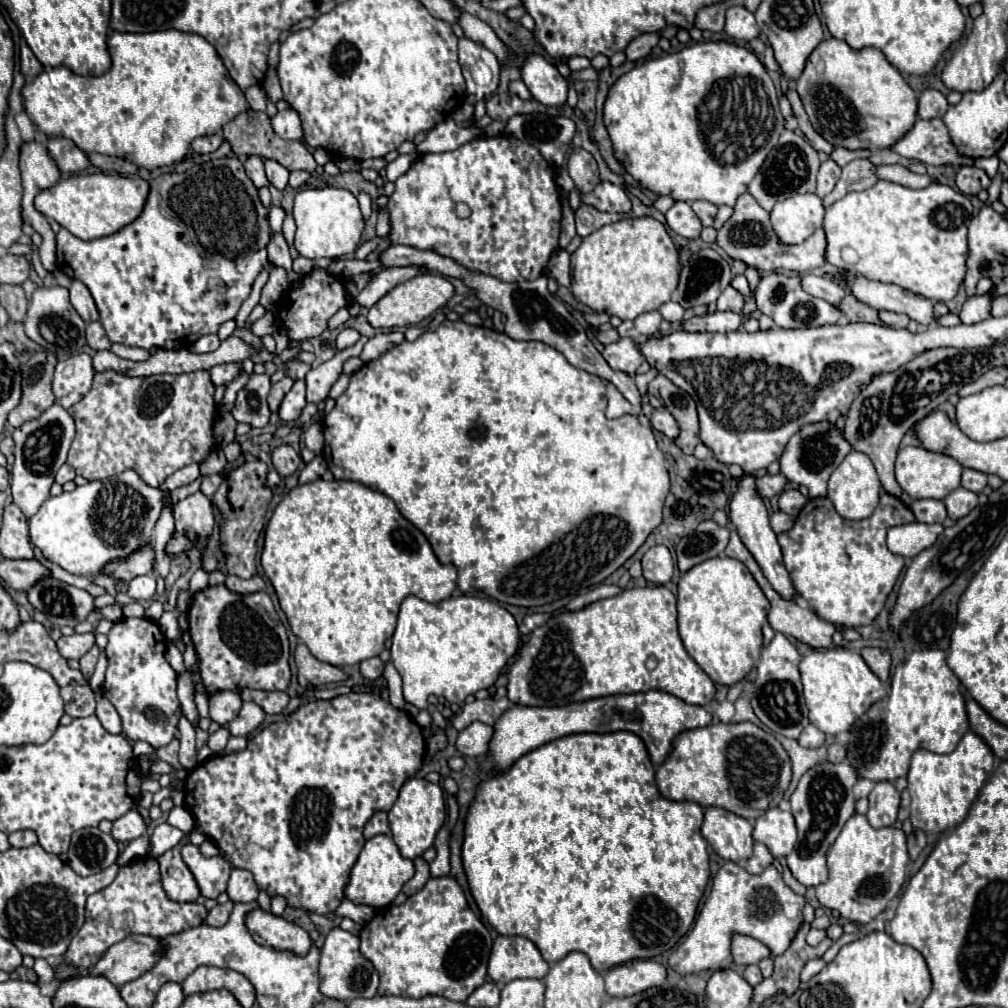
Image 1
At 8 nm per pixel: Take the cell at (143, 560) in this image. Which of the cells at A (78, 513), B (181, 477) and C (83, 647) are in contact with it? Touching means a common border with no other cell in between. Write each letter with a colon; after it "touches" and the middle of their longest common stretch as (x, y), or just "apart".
A: touches (126, 556)
B: apart
C: apart

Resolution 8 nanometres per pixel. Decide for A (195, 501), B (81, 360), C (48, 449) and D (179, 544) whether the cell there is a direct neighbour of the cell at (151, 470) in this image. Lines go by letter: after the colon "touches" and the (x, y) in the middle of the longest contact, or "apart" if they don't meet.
A: apart
B: touches (84, 394)
C: touches (74, 434)
D: apart

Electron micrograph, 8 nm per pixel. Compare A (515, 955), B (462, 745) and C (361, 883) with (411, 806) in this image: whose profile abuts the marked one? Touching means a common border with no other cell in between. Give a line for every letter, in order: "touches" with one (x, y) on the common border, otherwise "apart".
A: apart
B: apart
C: touches (399, 849)

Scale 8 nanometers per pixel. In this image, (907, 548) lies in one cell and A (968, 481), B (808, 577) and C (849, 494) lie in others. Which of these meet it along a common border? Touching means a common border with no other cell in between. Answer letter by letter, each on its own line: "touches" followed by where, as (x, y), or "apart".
A: apart
B: touches (886, 540)
C: apart

